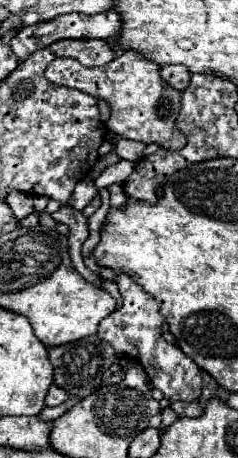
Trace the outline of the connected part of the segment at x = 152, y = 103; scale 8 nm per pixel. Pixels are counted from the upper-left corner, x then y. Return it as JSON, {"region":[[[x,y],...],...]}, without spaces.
{"region":[[[126,50],[118,58],[114,58],[108,68],[86,68],[74,58],[58,58],[52,60],[46,68],[46,78],[52,84],[78,88],[82,92],[88,92],[96,98],[102,98],[110,104],[110,118],[106,122],[106,128],[118,134],[126,140],[138,140],[144,144],[158,142],[162,148],[178,150],[186,144],[180,130],[174,126],[180,104],[182,104],[182,92],[176,88],[170,88],[162,82],[160,74],[162,66],[146,56],[142,56],[136,50]]]}

